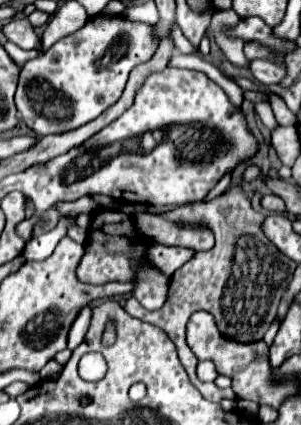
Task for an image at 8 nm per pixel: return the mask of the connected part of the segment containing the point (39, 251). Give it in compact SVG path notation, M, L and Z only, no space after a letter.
M63 219L63 221L59 221L59 225L57 225L53 231L29 239L27 245L25 245L25 251L23 251L25 261L45 261L45 259L53 253L55 245L57 245L65 235L67 235L67 221Z

